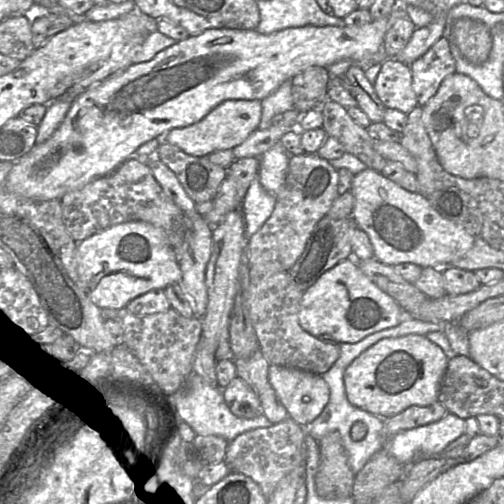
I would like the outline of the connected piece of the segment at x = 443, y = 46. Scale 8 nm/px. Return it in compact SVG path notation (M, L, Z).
M442 36L409 67L418 105L424 106L436 94L443 80L456 73L449 40Z

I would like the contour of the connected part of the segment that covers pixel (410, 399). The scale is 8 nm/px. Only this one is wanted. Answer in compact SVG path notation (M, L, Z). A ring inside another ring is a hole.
M409 334L384 338L362 352L344 372L348 401L374 416L387 419L411 406L438 401L439 389L449 357L426 336Z

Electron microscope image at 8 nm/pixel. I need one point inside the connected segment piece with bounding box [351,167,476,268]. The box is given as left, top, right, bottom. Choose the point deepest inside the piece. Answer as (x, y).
(402, 227)

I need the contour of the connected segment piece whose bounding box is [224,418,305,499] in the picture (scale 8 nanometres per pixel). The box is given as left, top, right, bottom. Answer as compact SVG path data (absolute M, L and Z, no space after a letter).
M286 418L268 428L251 430L237 436L228 444L224 463L231 473L244 474L253 479L269 499L279 481L304 463L304 438L304 428Z

